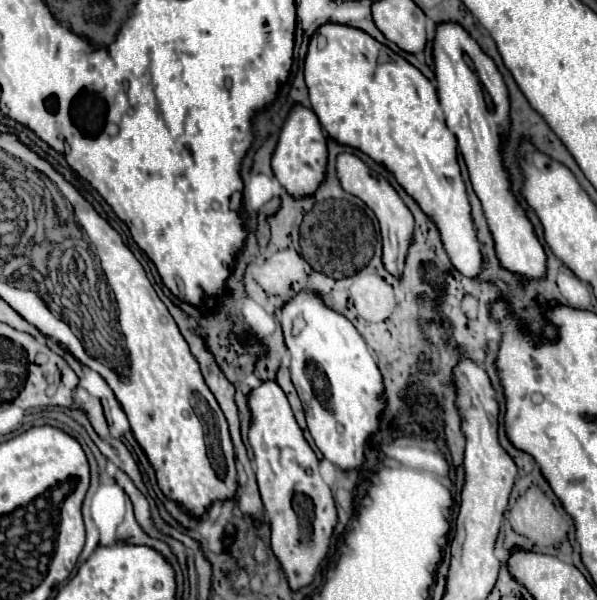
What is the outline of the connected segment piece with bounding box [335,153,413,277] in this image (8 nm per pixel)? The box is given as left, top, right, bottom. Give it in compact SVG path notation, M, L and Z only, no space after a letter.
M341 153L341 155L337 155L335 171L337 171L341 187L347 193L353 193L361 201L365 201L365 205L369 209L373 209L373 213L377 215L379 225L381 225L381 237L383 237L383 265L385 265L385 269L391 275L399 277L401 271L403 271L403 265L405 265L407 247L409 247L411 237L413 237L413 215L411 215L411 211L403 203L401 195L391 187L391 183L385 177L373 175L373 171L355 153Z

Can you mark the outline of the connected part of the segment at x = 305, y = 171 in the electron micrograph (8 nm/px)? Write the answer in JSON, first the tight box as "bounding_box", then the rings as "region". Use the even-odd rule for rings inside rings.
{"bounding_box":[271,105,327,197],"region":[[[293,105],[281,127],[277,147],[271,157],[273,175],[293,197],[305,197],[305,195],[315,193],[315,189],[323,181],[325,163],[327,163],[327,143],[321,133],[319,119],[309,107]]]}

